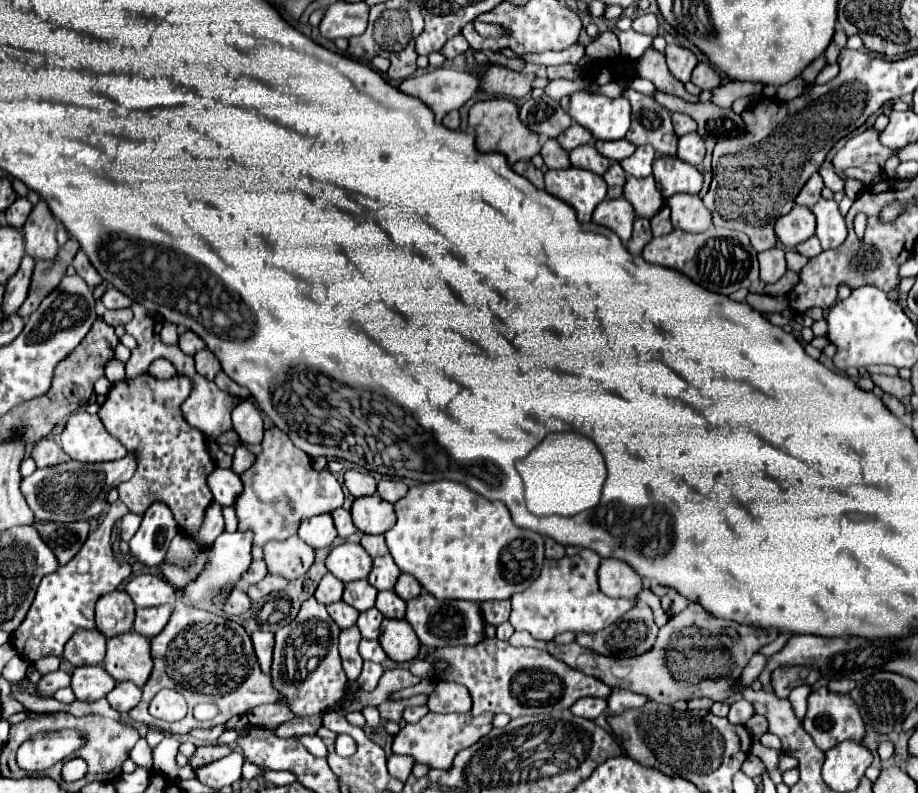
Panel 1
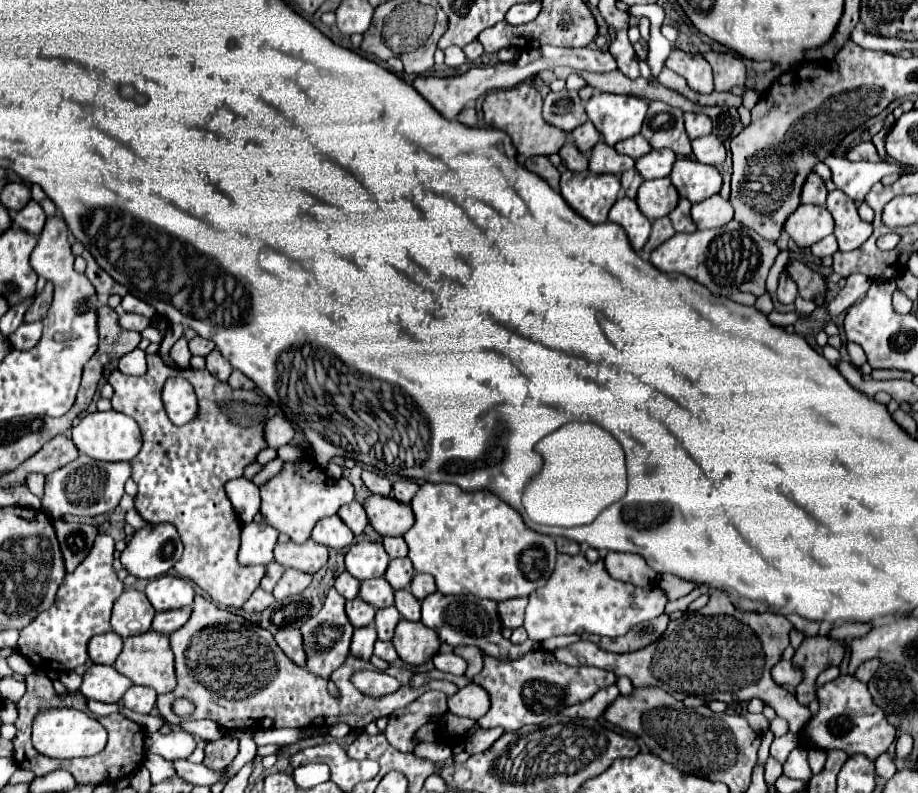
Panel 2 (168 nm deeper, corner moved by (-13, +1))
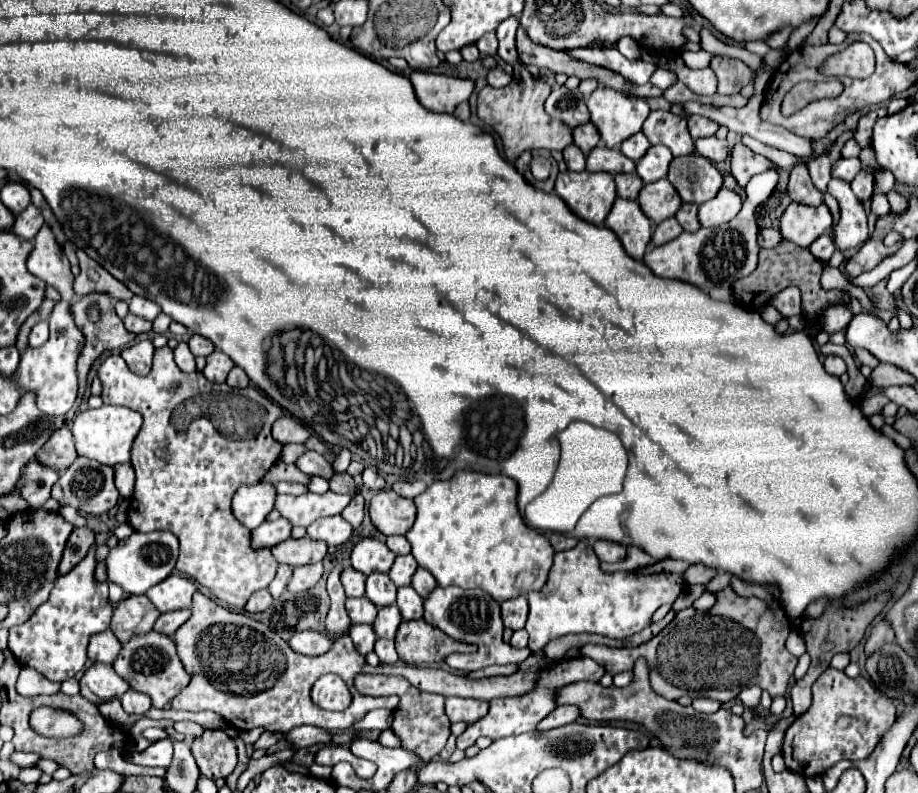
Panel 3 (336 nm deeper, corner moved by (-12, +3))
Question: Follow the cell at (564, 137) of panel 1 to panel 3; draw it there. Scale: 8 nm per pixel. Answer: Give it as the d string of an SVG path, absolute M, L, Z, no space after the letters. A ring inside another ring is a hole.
M585 123L585 125L575 127L575 129L573 129L573 139L575 139L575 145L577 145L585 155L587 155L593 147L597 147L599 141L601 141L595 125L591 125L591 123Z

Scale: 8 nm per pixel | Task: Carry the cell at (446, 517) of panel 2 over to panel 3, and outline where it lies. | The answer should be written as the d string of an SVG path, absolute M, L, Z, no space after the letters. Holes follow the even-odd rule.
M459 471L447 481L435 481L413 501L417 507L417 519L413 529L405 537L413 547L411 553L419 567L431 571L441 587L479 587L501 603L507 599L515 599L527 591L541 589L547 583L555 551L545 535L525 525L517 507L517 485L511 477Z

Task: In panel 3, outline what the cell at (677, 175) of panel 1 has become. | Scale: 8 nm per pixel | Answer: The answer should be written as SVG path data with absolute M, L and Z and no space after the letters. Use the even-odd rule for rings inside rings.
M699 153L675 157L669 165L667 179L685 203L697 205L713 199L723 185L723 175L719 169Z

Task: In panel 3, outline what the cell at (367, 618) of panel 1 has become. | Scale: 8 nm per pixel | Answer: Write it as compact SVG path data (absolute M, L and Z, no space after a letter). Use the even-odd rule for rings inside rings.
M387 605L381 607L377 613L377 619L373 623L373 629L377 633L377 637L385 637L385 639L395 639L397 627L401 625L401 613L397 609L397 605Z

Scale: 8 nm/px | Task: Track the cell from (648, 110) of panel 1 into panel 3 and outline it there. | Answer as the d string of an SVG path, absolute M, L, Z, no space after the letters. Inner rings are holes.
M651 111L643 123L643 133L651 145L665 145L671 149L673 157L691 155L695 143L687 129L687 117L675 115L671 111Z

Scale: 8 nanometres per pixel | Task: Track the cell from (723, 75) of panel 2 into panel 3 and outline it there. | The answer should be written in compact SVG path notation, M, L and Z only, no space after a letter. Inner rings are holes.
M713 57L711 69L715 71L719 79L719 89L717 93L721 95L733 95L739 93L739 89L753 79L753 71L739 59L729 59L729 57Z

